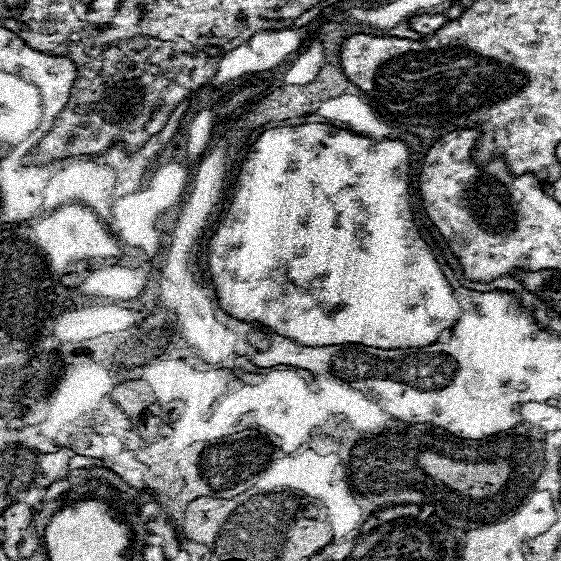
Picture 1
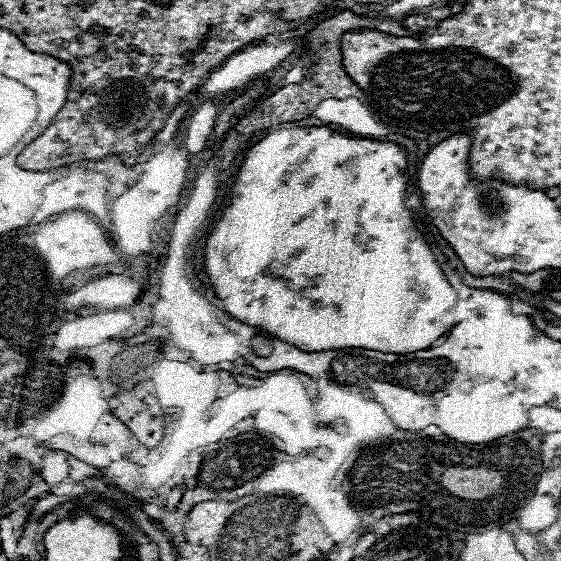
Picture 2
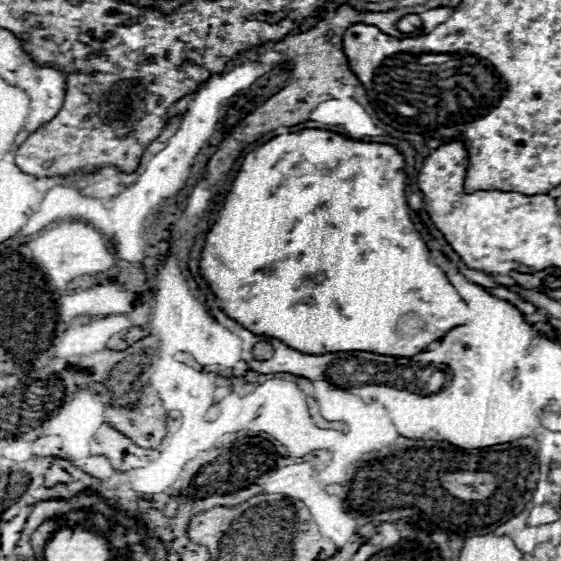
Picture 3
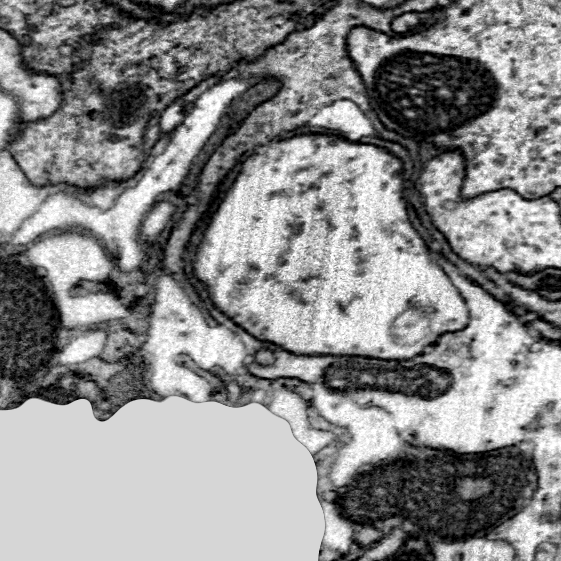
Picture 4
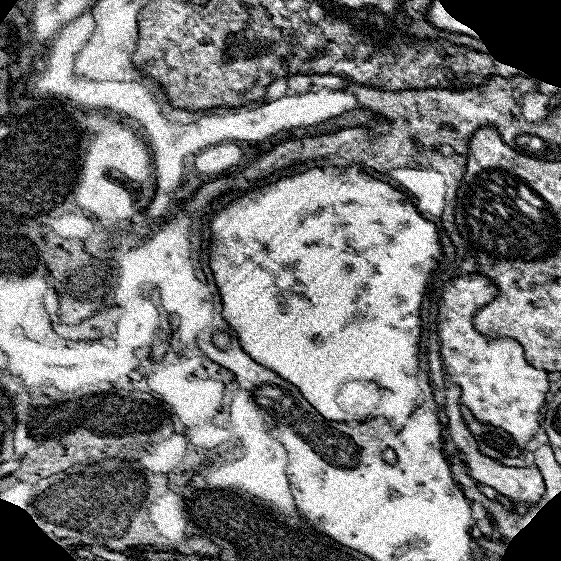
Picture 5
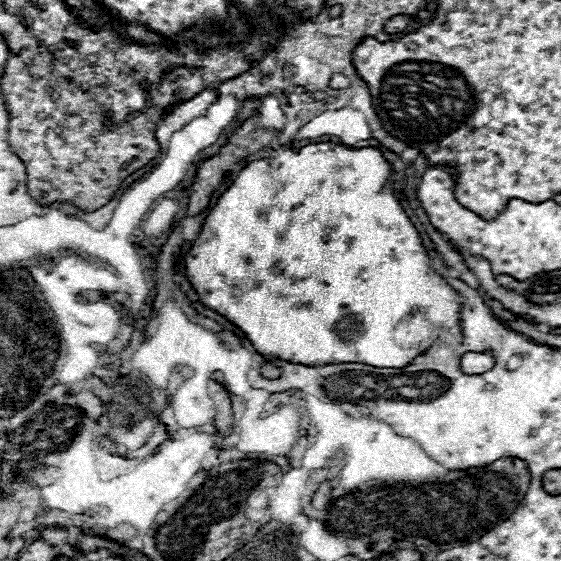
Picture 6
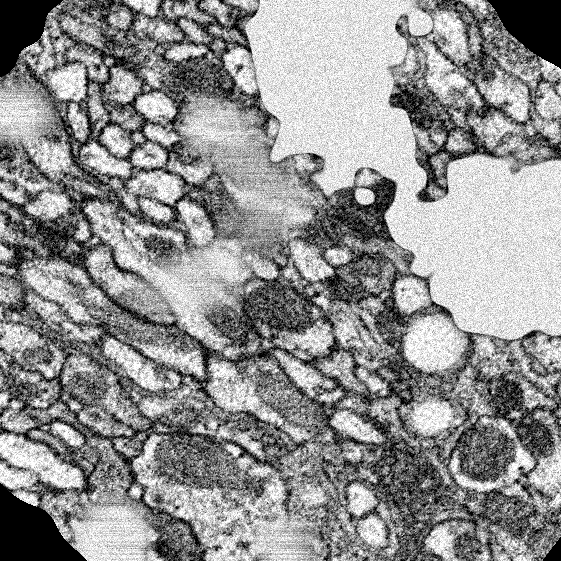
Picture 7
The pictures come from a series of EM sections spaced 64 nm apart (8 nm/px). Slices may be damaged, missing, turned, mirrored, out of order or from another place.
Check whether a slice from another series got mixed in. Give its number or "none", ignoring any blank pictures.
7

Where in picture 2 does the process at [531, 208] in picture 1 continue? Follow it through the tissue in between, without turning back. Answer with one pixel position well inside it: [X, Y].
[495, 228]

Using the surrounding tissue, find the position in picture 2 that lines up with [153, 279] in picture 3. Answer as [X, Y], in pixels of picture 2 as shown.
[153, 279]

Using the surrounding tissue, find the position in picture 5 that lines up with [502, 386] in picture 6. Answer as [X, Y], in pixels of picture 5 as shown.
[398, 496]

